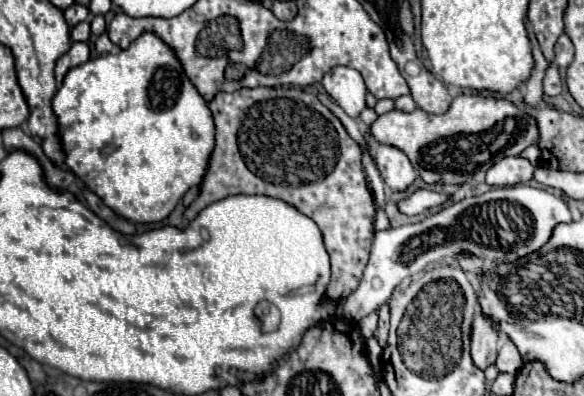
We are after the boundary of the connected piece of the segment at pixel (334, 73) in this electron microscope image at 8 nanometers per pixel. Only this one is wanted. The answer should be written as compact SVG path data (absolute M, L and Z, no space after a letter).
M333 67L323 75L321 85L349 117L357 117L365 109L367 89L363 77L355 69Z

